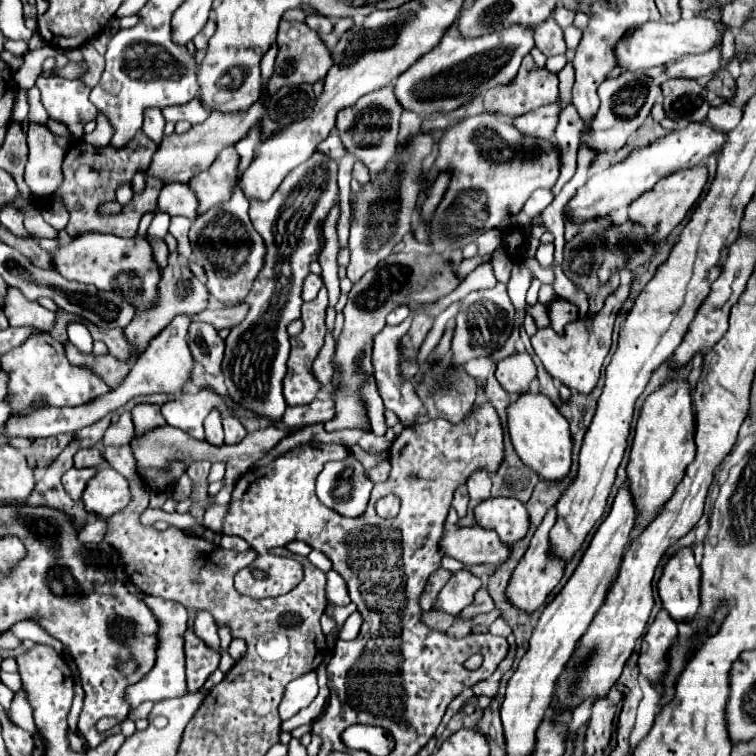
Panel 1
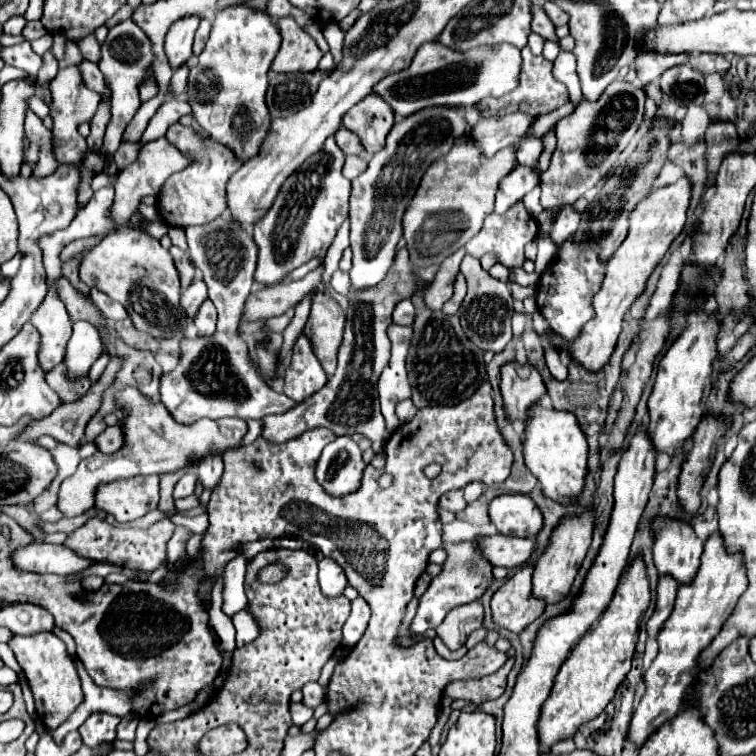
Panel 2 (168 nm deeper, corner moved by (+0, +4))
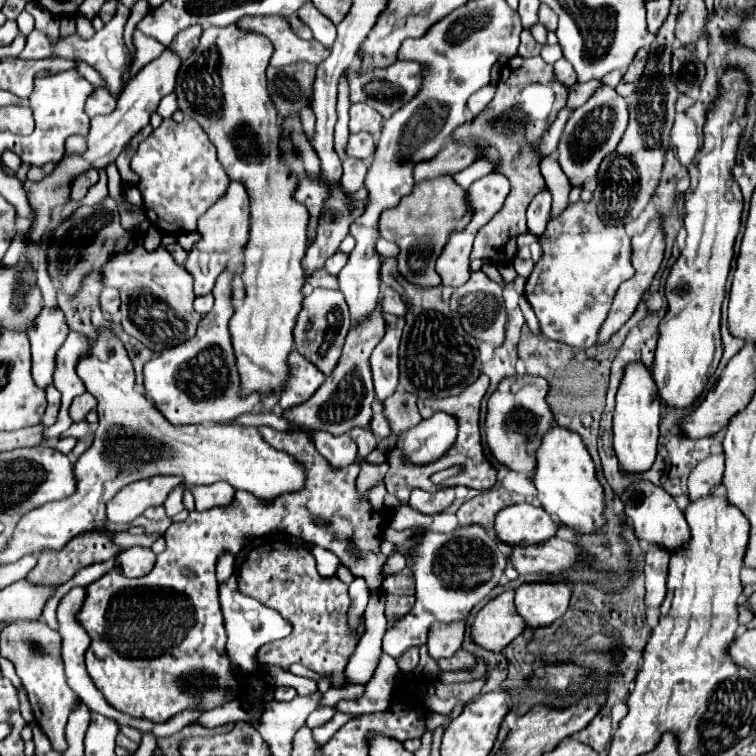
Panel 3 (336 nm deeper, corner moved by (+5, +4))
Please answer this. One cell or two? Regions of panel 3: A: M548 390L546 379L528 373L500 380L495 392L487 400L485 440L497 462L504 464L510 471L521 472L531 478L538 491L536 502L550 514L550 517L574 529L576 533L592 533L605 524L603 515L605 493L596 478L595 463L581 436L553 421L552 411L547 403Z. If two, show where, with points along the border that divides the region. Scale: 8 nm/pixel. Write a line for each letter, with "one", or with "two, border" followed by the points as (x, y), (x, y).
A: two, border (554, 422), (542, 436), (535, 450), (535, 465), (531, 477)

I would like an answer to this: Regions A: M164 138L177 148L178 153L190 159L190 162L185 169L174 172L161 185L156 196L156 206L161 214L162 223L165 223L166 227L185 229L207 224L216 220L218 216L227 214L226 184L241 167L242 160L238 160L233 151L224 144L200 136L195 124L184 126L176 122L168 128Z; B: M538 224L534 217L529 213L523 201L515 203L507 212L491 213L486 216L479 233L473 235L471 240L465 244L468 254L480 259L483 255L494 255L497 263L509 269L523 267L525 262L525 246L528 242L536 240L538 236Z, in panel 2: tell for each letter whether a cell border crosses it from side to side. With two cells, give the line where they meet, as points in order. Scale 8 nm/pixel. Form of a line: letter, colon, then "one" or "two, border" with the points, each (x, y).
A: one
B: one

